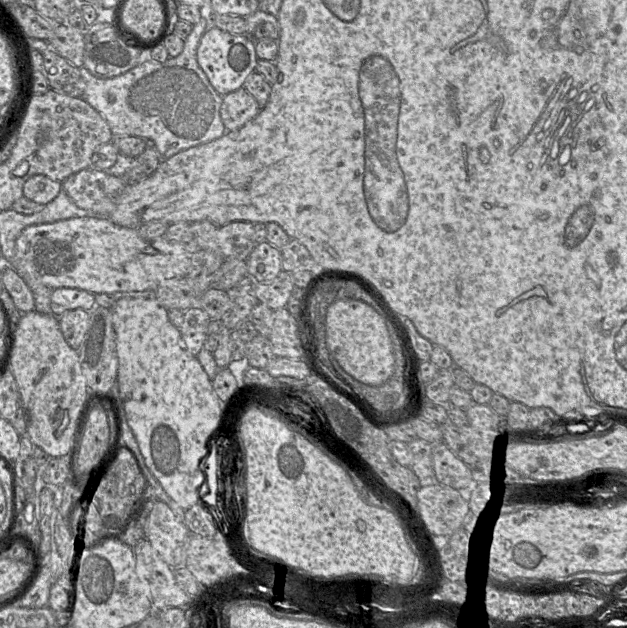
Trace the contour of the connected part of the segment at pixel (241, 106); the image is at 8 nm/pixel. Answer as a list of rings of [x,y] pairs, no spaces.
[[[241,87],[223,96],[220,116],[227,131],[237,130],[252,120],[260,111],[255,98]]]

